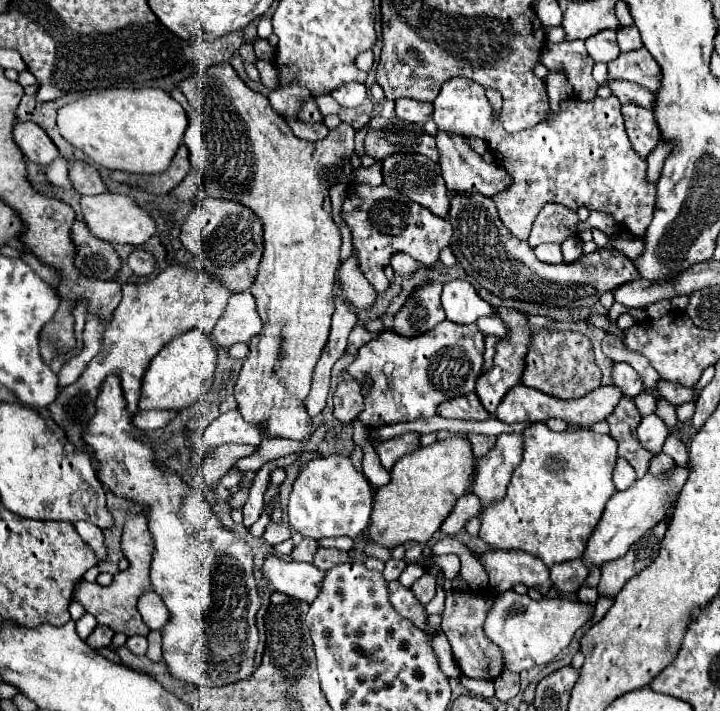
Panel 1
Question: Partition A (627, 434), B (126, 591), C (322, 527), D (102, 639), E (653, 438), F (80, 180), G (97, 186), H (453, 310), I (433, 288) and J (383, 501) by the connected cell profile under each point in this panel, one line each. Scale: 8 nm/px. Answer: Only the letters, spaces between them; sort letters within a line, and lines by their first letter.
A
B
C
D
E
F G
H
I
J

